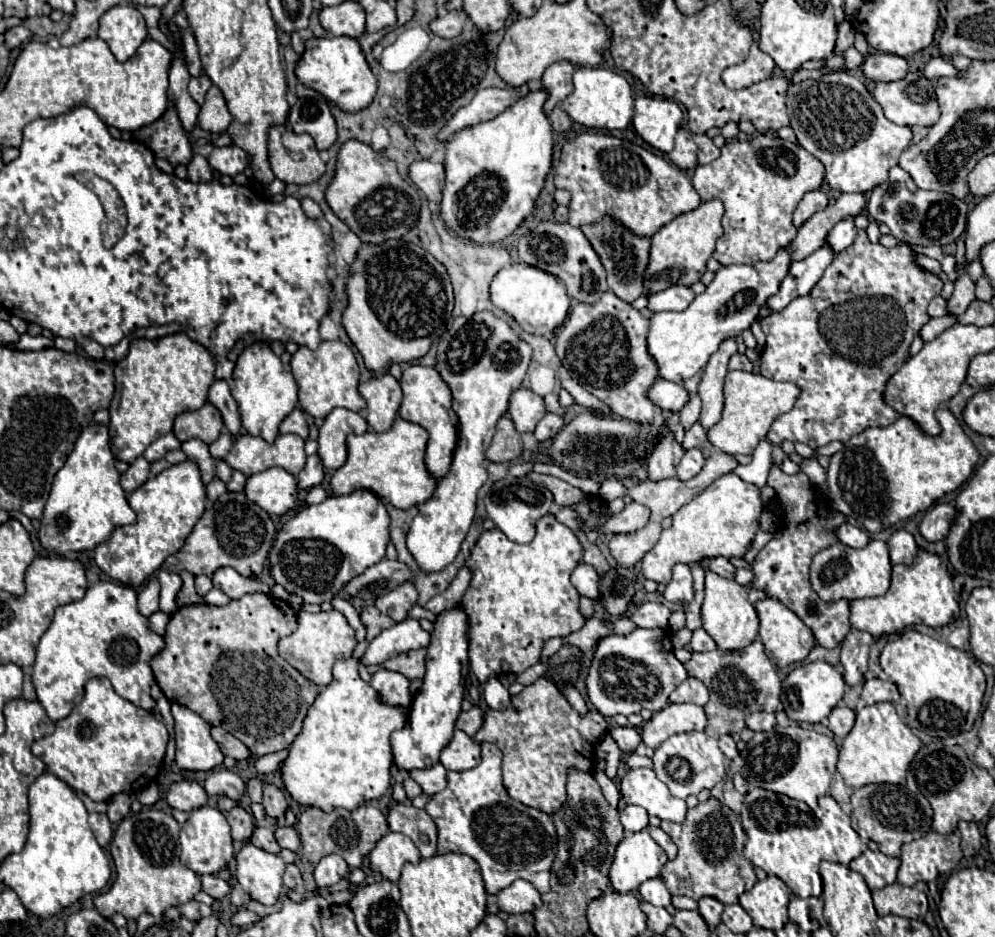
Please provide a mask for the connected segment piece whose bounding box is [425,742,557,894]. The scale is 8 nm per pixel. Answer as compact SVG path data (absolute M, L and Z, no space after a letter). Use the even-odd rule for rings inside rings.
M489 742L481 744L481 762L479 766L465 770L465 772L447 772L447 788L437 792L431 802L425 806L427 814L433 818L439 830L439 842L437 852L439 854L467 854L475 858L481 866L481 874L485 880L485 890L489 894L497 894L509 884L513 884L517 878L523 878L531 882L541 894L549 890L549 870L557 852L557 836L555 826L549 814L529 808L521 802L515 802L509 798L503 782L501 782L501 750Z

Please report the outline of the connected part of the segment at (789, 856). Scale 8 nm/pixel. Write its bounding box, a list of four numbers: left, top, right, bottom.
[741,788,867,898]

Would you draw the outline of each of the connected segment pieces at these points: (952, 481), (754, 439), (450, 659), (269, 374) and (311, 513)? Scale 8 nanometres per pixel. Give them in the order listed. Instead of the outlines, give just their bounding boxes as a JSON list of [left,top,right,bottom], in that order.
[[827,406,979,532],[707,370,801,454],[391,608,469,770],[227,342,297,442],[269,490,389,604]]

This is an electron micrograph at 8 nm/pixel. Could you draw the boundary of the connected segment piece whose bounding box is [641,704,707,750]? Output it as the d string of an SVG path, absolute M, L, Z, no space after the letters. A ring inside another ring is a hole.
M669 704L661 712L655 712L653 718L643 728L643 742L649 748L661 746L669 736L691 730L705 730L707 714L703 706L697 704Z

